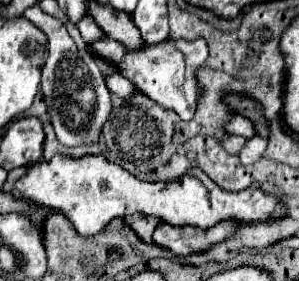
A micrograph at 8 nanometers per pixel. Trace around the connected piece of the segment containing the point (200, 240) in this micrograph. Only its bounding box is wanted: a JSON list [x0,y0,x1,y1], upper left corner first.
[153,221,241,257]

